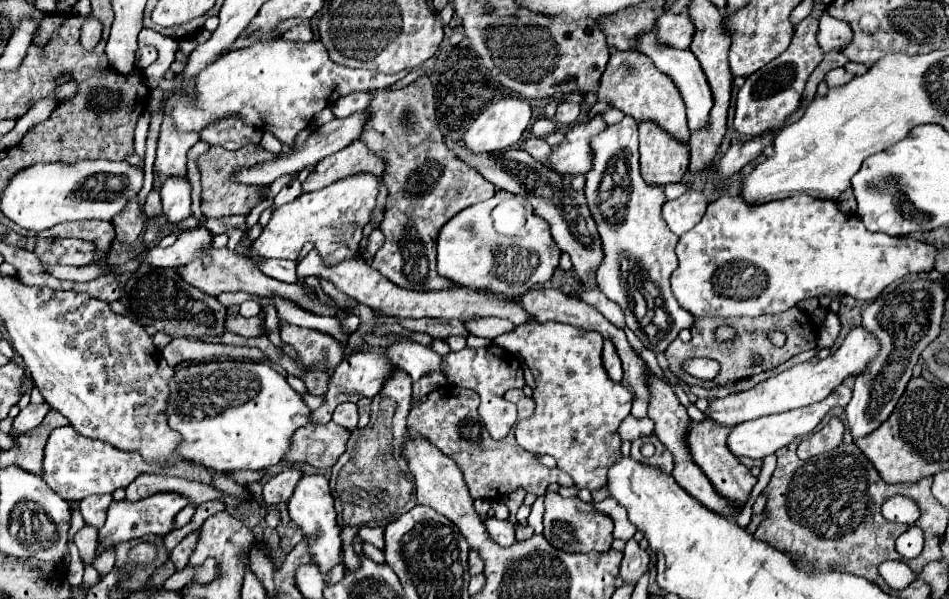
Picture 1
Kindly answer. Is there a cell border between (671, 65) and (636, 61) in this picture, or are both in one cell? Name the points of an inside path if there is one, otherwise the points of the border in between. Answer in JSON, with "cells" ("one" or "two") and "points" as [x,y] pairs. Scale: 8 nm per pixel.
{"cells":"two","points":[[637,48],[638,51],[651,58],[653,64],[663,74],[667,74],[677,85],[686,104],[687,118]]}

